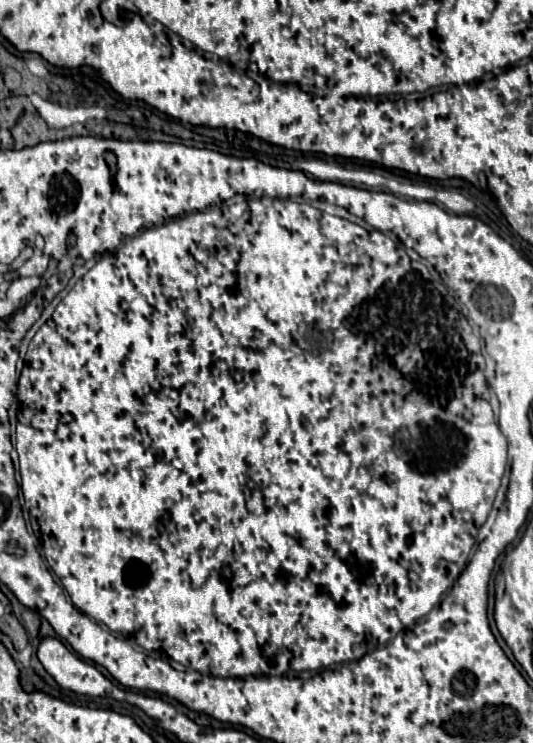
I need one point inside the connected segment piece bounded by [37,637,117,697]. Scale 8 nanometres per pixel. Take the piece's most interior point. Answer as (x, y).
(71, 672)

